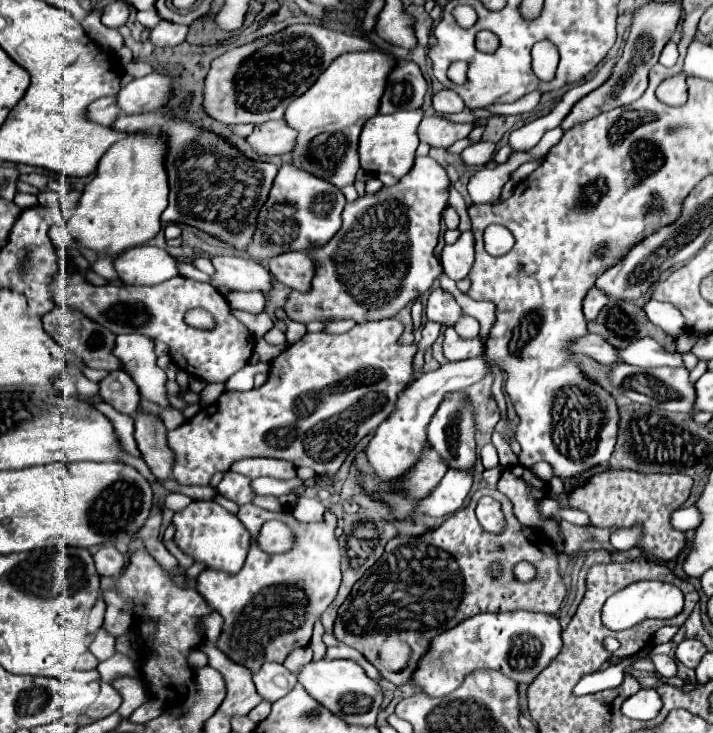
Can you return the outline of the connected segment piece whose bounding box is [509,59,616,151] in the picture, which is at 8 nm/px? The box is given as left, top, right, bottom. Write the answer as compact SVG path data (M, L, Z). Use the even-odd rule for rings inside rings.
M606 59L606 63L596 71L596 75L592 79L588 79L588 81L584 81L580 85L574 85L548 115L544 115L544 117L540 117L540 119L536 119L536 121L512 131L509 136L510 147L514 151L530 151L532 147L536 147L546 131L550 131L550 129L560 125L560 121L570 113L570 109L574 107L574 103L578 99L582 99L584 95L588 95L590 91L600 87L610 77L614 63L616 63L616 59Z

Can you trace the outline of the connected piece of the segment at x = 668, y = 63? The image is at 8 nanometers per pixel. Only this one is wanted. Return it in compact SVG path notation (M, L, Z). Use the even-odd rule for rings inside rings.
M668 41L668 43L664 45L664 49L662 49L660 63L662 63L664 67L672 67L672 65L676 63L676 59L678 59L678 49L676 49L676 43L674 43L674 41Z

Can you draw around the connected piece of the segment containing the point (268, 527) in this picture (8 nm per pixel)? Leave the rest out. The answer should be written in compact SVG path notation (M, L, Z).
M269 520L262 525L260 533L256 535L258 547L269 554L280 554L290 551L294 547L294 531L288 529L286 523L279 520Z

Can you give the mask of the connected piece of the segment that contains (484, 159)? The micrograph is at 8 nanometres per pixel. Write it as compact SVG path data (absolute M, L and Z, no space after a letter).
M480 141L480 143L476 143L476 145L468 147L468 149L464 149L464 151L460 153L460 159L462 159L466 165L482 167L482 165L486 165L486 163L492 159L494 151L496 151L496 145L494 145L494 143Z

